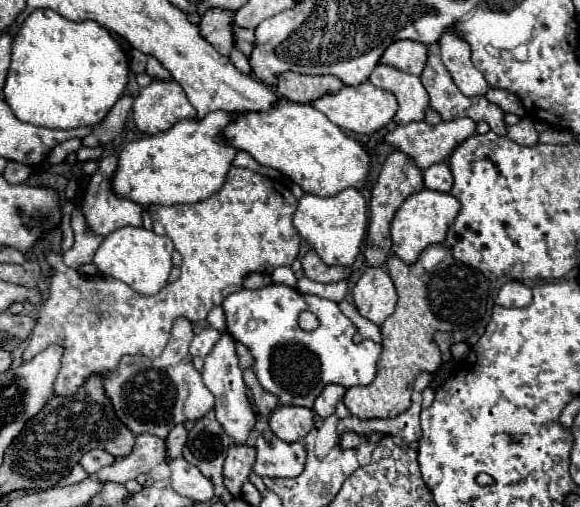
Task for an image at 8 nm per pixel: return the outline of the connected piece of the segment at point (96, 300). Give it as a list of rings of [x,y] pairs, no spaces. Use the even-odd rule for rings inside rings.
[[[231,168],[225,186],[203,202],[147,206],[153,232],[169,236],[183,256],[179,280],[167,284],[155,296],[141,296],[115,278],[83,278],[65,266],[57,254],[47,254],[55,274],[51,292],[39,308],[37,326],[23,352],[23,362],[33,360],[51,344],[63,346],[65,352],[53,394],[73,396],[91,374],[103,376],[115,370],[125,354],[159,358],[179,316],[189,322],[205,320],[213,306],[243,288],[247,274],[271,274],[279,266],[293,264],[301,246],[301,236],[293,226],[295,210],[297,198],[289,188],[249,168]]]

